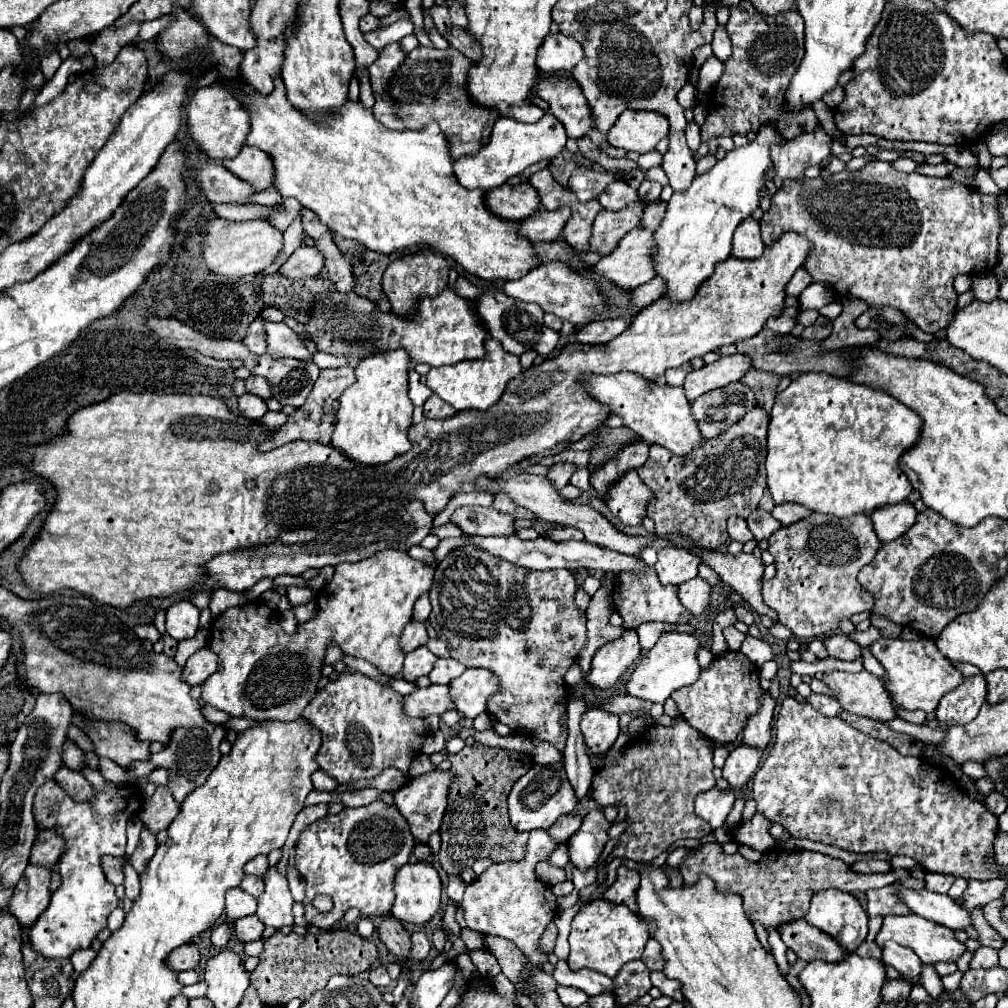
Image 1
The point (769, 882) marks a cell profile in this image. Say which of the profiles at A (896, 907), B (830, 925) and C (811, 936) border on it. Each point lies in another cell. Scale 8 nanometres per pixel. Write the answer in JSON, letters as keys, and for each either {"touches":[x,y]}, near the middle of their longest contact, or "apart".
{"A":{"touches":[880,887]},"B":{"touches":[825,889]},"C":{"touches":[790,920]}}

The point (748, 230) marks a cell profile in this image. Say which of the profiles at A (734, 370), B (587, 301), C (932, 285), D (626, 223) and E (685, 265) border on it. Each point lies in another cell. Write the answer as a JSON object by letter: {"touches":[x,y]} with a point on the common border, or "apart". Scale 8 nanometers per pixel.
{"A":"apart","B":"apart","C":{"touches":[761,234]},"D":"apart","E":{"touches":[734,233]}}

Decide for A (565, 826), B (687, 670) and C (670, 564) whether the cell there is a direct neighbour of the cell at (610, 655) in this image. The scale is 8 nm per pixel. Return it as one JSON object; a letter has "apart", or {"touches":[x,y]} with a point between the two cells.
{"A":"apart","B":{"touches":[635,662]},"C":"apart"}

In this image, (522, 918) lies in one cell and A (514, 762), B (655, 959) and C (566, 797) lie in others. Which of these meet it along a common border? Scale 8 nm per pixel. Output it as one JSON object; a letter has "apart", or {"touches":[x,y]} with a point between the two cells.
{"A":{"touches":[516,860]},"B":"apart","C":{"touches":[537,829]}}

